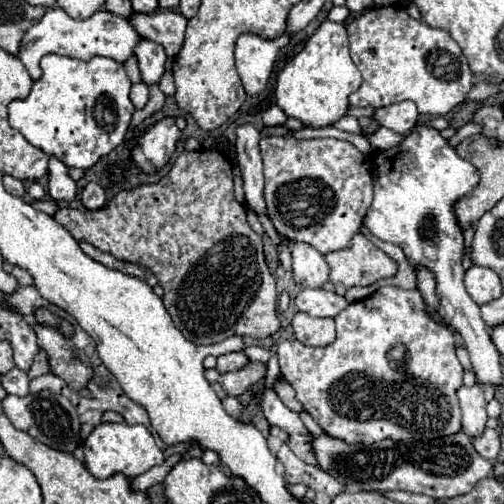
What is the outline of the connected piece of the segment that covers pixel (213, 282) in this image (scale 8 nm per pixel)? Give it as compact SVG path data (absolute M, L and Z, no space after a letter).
M198 150L198 152L182 152L176 162L172 164L170 172L156 184L150 186L140 186L136 190L124 190L118 196L114 196L108 206L100 208L100 210L74 210L74 208L60 208L54 218L76 238L82 242L88 242L92 246L96 246L102 252L112 254L118 260L126 260L132 264L142 264L152 268L152 272L158 276L160 286L164 288L164 306L168 310L168 314L174 320L174 326L184 334L186 340L194 342L194 344L216 344L222 342L224 338L230 338L234 334L238 336L254 336L254 338L266 338L270 334L274 334L280 328L280 320L278 320L278 310L276 310L276 302L278 302L278 292L276 292L276 282L272 278L272 274L268 272L268 266L264 262L264 254L262 254L262 238L250 228L250 224L246 222L246 212L242 208L242 204L234 198L234 182L232 182L232 164L228 158L224 158L220 152L216 150Z

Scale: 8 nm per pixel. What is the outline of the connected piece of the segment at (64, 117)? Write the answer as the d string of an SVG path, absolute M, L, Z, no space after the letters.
M46 54L40 62L42 76L34 82L30 94L24 100L14 100L8 106L10 126L26 136L30 144L44 150L46 154L58 156L70 168L92 168L102 156L110 154L118 144L122 144L124 134L130 126L134 106L128 98L132 82L126 78L126 70L120 62L94 56L92 60L76 60L58 54Z

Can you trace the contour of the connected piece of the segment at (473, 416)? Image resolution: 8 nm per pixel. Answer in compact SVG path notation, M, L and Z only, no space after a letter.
M478 384L472 388L462 386L458 390L458 398L462 410L462 432L466 432L470 438L476 438L478 434L482 434L488 420L484 390Z

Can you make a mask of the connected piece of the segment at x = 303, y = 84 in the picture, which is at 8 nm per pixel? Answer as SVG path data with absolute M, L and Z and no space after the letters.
M324 20L308 38L306 46L286 64L276 80L276 104L286 116L300 120L308 128L326 128L348 114L348 96L358 90L362 76L348 54L348 34L344 24Z

